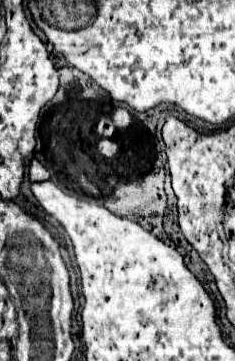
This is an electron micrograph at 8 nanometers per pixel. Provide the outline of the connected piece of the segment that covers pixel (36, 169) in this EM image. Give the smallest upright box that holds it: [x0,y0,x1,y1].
[29,159,51,183]

